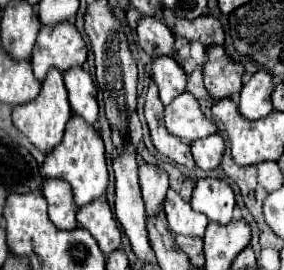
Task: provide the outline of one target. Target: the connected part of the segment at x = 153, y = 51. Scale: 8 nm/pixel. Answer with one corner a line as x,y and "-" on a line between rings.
140,17
138,19
138,45
150,55
172,55
172,45
174,45
174,35
172,31
164,25
162,19
158,17

